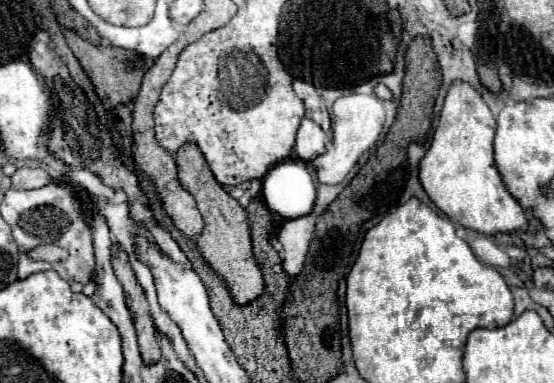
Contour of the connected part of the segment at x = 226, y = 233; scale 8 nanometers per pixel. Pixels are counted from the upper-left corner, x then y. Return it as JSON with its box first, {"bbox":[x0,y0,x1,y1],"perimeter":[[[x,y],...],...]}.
{"bbox":[174,143,264,305],"perimeter":[[[194,143],[182,145],[176,151],[174,161],[178,165],[178,177],[180,177],[182,187],[186,187],[186,191],[190,191],[194,195],[194,199],[198,201],[198,209],[204,217],[204,231],[196,237],[198,249],[202,251],[204,259],[214,267],[214,271],[218,271],[218,275],[222,275],[222,279],[226,279],[226,285],[230,287],[234,301],[238,305],[250,303],[252,299],[262,295],[264,281],[262,281],[262,271],[252,253],[250,225],[248,225],[246,211],[216,181],[204,155],[200,153],[198,145],[194,145]]]}

